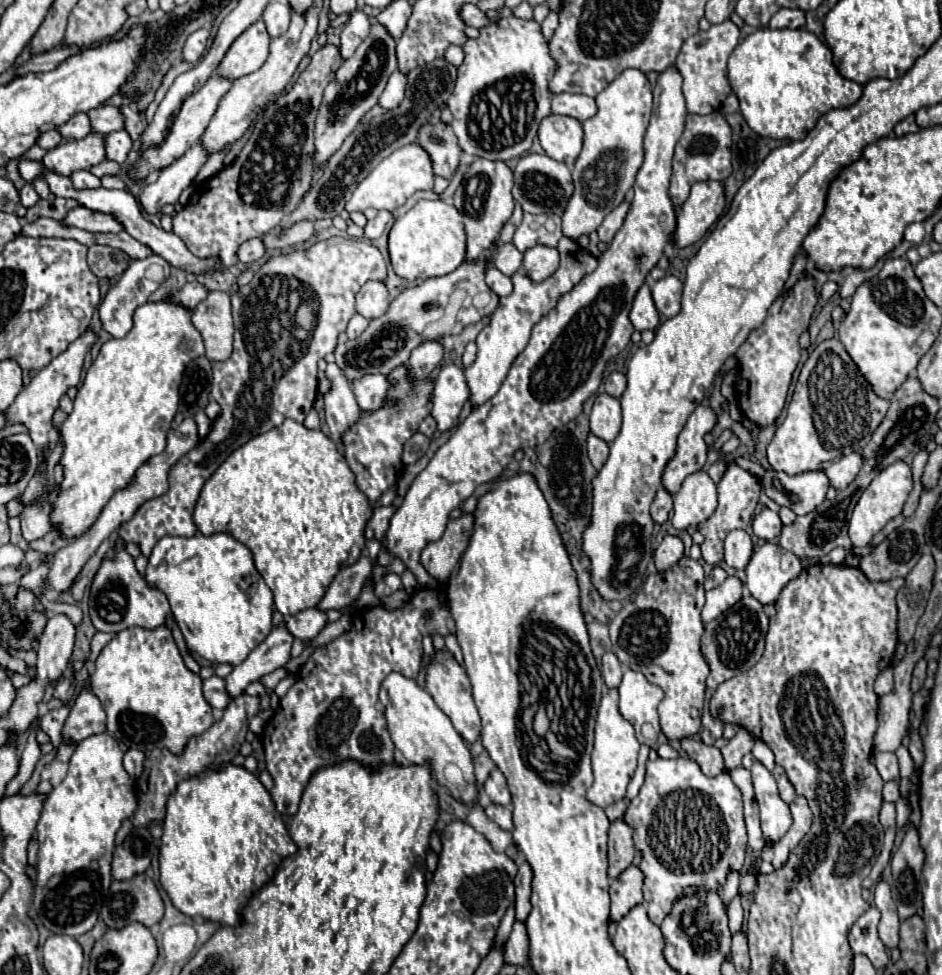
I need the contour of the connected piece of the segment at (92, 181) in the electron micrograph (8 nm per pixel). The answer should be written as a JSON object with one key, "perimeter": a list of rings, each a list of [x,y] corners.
{"perimeter":[[[78,170],[70,178],[72,178],[74,188],[78,188],[78,190],[82,190],[82,188],[100,188],[100,178],[94,176],[88,170]]]}

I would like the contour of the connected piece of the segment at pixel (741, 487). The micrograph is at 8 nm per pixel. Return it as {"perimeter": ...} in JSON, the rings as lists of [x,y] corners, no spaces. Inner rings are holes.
{"perimeter":[[[730,462],[722,480],[718,482],[718,508],[716,512],[702,524],[698,524],[698,530],[704,534],[704,542],[702,542],[702,558],[716,566],[724,560],[724,538],[730,530],[736,528],[746,528],[752,522],[752,514],[754,508],[758,504],[758,496],[760,496],[760,482],[758,478],[754,478],[752,474],[748,474],[746,470],[742,470],[736,462]]]}

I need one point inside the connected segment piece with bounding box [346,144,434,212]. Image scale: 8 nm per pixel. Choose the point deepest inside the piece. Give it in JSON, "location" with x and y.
{"location":[407,171]}

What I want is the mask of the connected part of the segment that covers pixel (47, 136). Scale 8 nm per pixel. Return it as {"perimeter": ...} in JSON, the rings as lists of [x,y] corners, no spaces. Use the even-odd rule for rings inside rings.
{"perimeter":[[[50,130],[50,132],[40,134],[38,140],[36,140],[36,144],[38,144],[40,148],[44,148],[44,150],[52,150],[54,146],[60,144],[60,140],[62,140],[62,136],[60,136],[56,130]]]}

